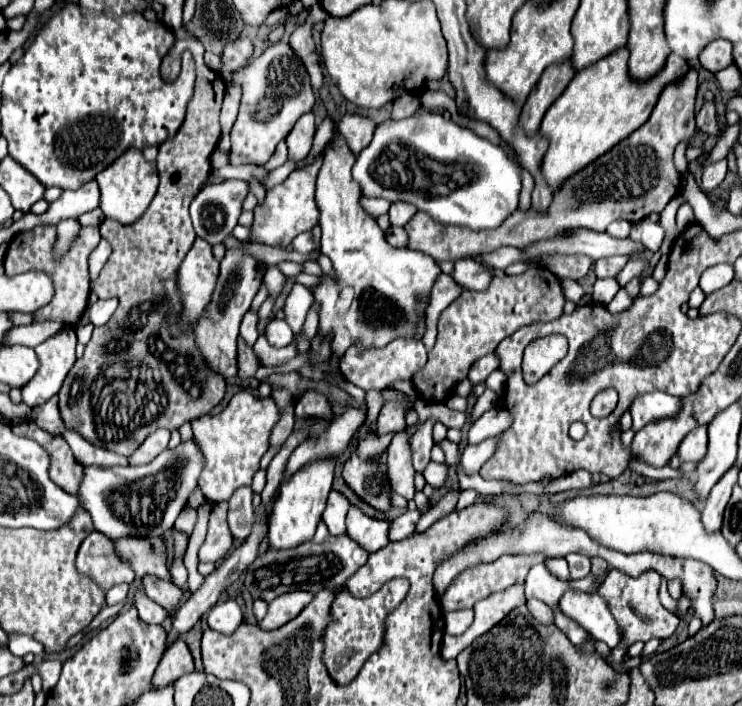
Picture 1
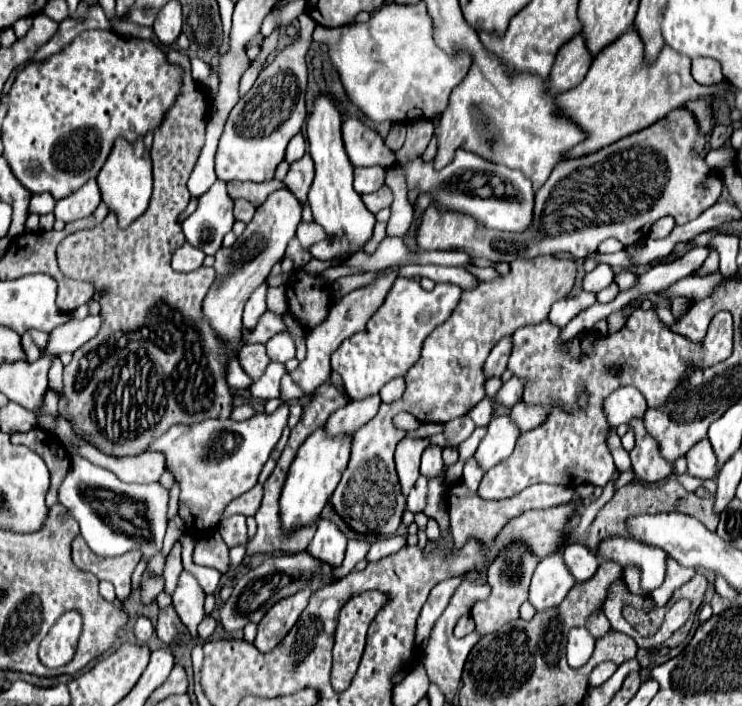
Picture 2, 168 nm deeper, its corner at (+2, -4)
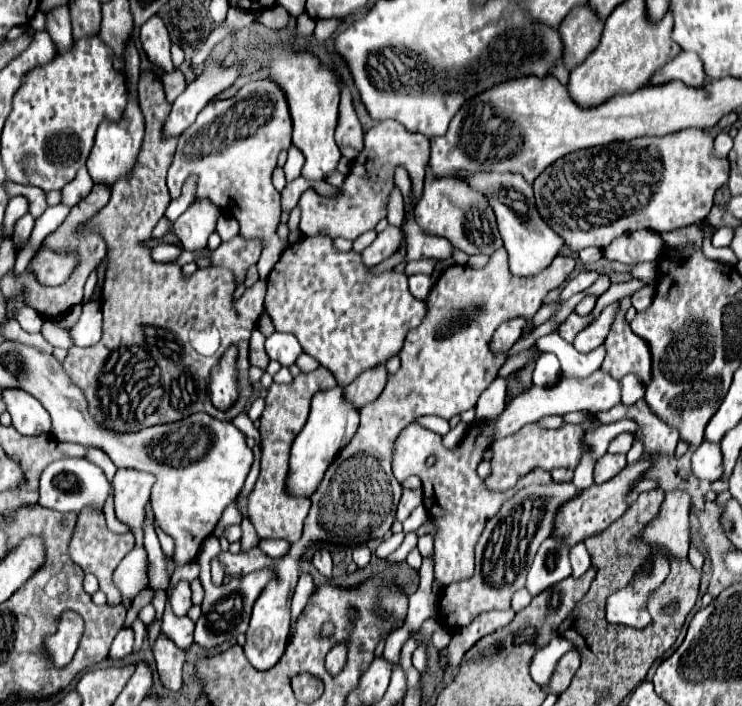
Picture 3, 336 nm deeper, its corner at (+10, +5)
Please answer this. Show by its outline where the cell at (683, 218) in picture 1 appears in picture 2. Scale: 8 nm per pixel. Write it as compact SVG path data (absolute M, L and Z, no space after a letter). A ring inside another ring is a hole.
M666 216L666 218L660 218L654 226L652 226L652 230L650 230L650 238L666 238L670 232L672 232L672 228L674 228L674 220L670 218L670 216Z

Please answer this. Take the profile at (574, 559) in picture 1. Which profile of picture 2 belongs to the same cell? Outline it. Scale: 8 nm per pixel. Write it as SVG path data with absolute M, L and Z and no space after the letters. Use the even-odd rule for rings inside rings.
M570 544L564 550L564 562L572 570L578 582L590 580L600 566L600 560L584 544Z

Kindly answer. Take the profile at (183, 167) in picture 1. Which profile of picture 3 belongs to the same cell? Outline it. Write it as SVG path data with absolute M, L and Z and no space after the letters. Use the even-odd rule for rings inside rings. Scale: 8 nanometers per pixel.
M154 69L140 73L138 91L140 109L146 117L142 155L138 155L140 167L134 169L130 181L118 181L118 185L114 185L108 205L86 223L86 231L96 231L108 247L106 281L102 287L104 333L92 347L70 347L62 365L70 381L84 391L92 419L100 427L116 433L134 433L152 425L180 421L198 411L222 421L232 421L238 413L246 411L252 395L252 385L246 379L250 367L248 339L264 311L266 281L256 281L234 305L234 285L230 285L230 273L226 273L226 269L212 265L184 275L180 265L156 263L152 259L152 249L146 241L152 239L152 231L170 203L166 171L174 159L180 135L164 135L164 123L172 111L172 103L166 99L162 77L156 75ZM198 319L210 321L220 331L220 349L210 357L198 355L188 343L188 331ZM232 345L238 349L238 401L228 411L220 411L210 399L210 373L222 359L222 347ZM112 355L118 355L114 369L108 371L112 381L102 385L104 365Z

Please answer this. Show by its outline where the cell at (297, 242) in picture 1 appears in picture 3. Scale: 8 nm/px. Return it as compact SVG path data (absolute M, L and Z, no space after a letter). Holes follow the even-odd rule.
M382 121L374 125L364 135L364 149L360 157L354 161L350 177L346 177L346 185L342 185L342 193L336 199L324 199L316 191L308 189L302 193L298 207L302 211L300 231L306 235L326 233L330 239L344 237L354 241L368 229L374 229L376 223L386 217L386 201L394 187L394 167L404 165L410 173L412 187L416 199L422 195L424 173L430 157L430 141L422 133L412 133L404 129L398 121Z

